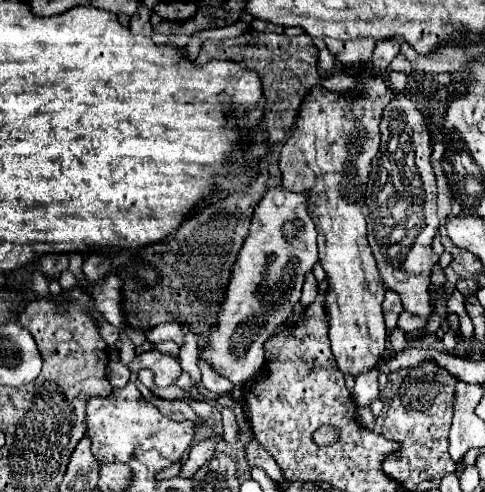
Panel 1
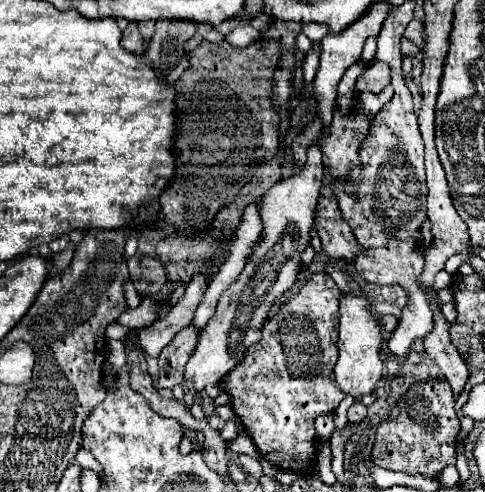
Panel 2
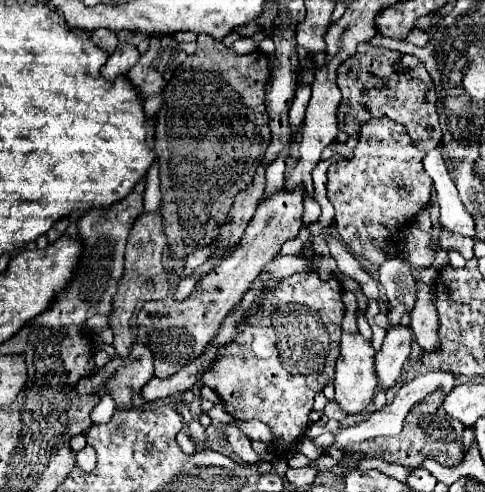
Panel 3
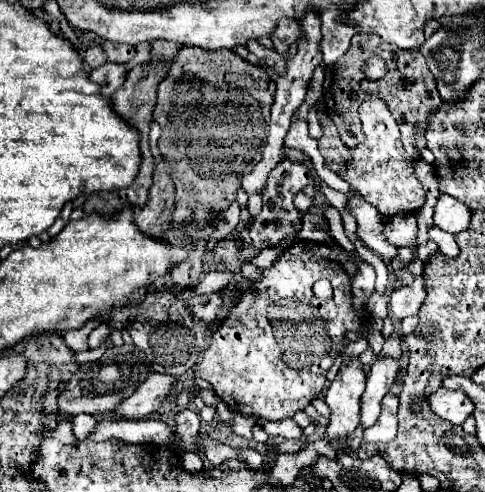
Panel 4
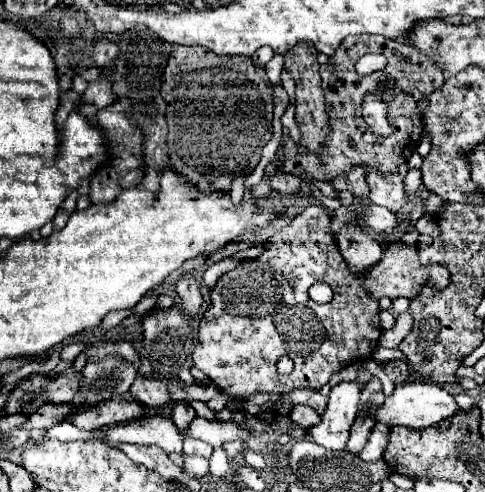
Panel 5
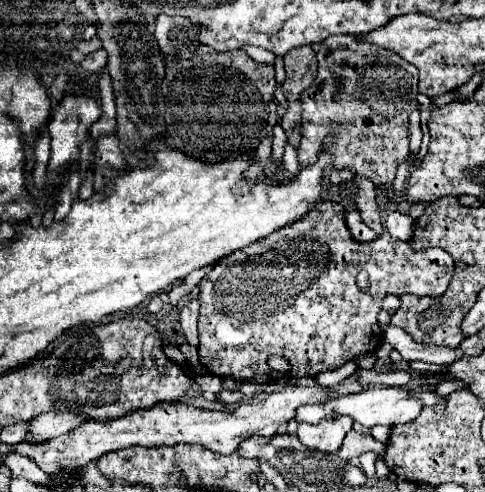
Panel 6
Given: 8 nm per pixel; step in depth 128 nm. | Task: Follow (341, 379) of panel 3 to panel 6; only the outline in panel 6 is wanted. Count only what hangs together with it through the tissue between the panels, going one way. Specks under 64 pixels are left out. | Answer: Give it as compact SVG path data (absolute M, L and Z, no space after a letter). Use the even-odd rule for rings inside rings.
M338 416L336 420L324 420L324 424L318 426L308 426L300 422L296 436L306 448L332 454L340 450L342 440L350 430L352 430L352 420L348 420L348 416Z

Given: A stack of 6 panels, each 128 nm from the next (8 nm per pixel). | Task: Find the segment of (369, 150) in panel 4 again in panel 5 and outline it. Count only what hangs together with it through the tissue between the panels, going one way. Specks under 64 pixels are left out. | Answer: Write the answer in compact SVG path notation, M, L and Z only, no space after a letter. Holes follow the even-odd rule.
M368 94L364 98L364 104L362 104L362 112L364 112L364 120L368 122L368 126L378 132L378 134L388 134L392 132L390 130L390 124L386 120L386 112L388 112L388 104L384 104L384 100L380 96L374 96L374 94ZM402 164L392 176L366 168L366 178L368 178L368 184L370 184L368 200L378 204L378 206L384 206L392 212L400 212L402 208L406 208L408 206L408 198L404 194L406 172L408 172L406 164Z

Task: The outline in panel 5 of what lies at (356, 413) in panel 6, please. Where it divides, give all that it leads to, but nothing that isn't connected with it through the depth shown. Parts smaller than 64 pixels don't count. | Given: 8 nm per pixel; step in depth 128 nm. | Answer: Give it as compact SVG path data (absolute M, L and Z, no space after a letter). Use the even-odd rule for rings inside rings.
M406 382L394 388L394 392L390 396L384 398L382 406L372 406L370 408L370 416L374 418L374 422L382 422L386 426L408 426L408 428L426 428L430 424L436 424L438 420L444 420L446 416L452 416L458 410L458 404L454 402L454 398L442 390L440 386L432 384L432 382ZM306 404L294 406L294 410L292 410L290 418L292 418L292 420L296 420L296 422L300 422L300 426L302 426L302 428L308 428L308 426L314 426L314 424L318 424L318 422L320 422L320 416L316 414L316 410L312 410L312 408L310 408L310 406L306 406Z

